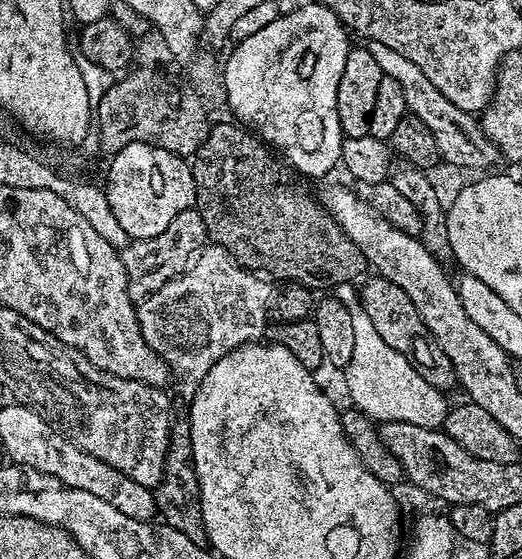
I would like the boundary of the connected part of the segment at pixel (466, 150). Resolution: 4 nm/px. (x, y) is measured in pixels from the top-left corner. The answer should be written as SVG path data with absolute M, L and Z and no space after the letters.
M380 41L370 42L368 48L379 64L381 74L395 77L395 81L403 85L409 106L408 114L419 117L419 121L423 121L423 125L427 125L427 129L435 133L435 145L439 145L439 153L446 164L449 162L453 167L470 167L473 171L478 170L477 172L496 168L493 166L499 163L497 147L485 136L474 112L459 109L459 105L447 101L447 97L443 97L443 93L439 93L439 89L431 85L427 73L423 73L423 69L419 69L419 65L415 65L409 58L403 57L403 53L395 53L395 49L382 45Z

